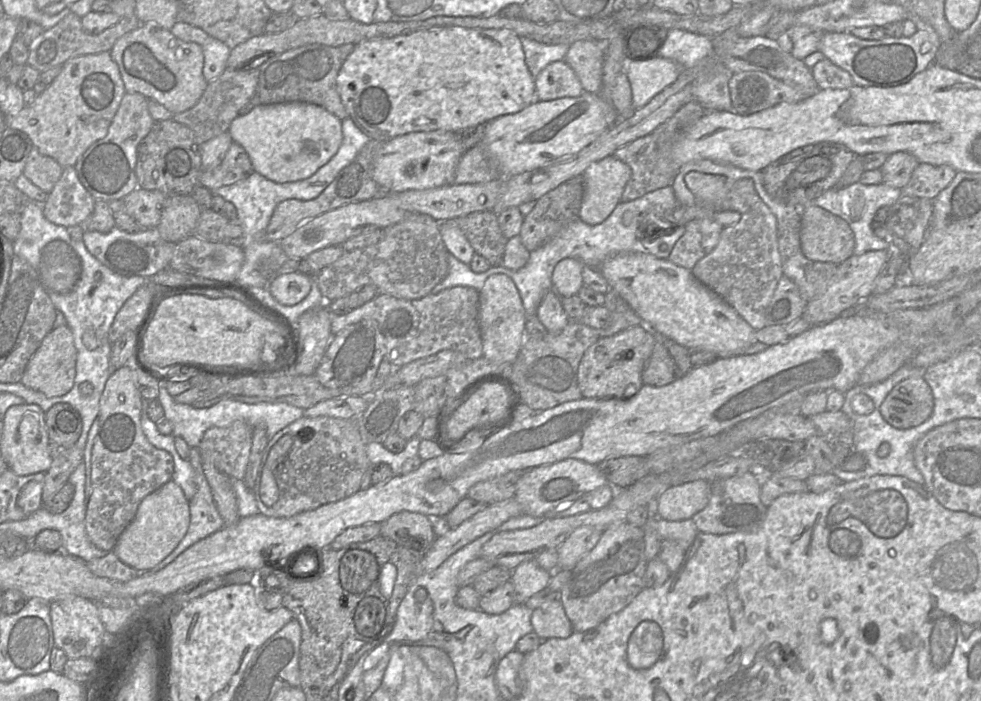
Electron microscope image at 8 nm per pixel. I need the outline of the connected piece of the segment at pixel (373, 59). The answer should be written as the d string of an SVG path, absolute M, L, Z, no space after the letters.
M433 26L391 38L361 41L343 63L337 89L351 119L370 138L379 140L440 129L465 137L474 127L517 113L535 101L534 80L525 64L520 37L509 29Z

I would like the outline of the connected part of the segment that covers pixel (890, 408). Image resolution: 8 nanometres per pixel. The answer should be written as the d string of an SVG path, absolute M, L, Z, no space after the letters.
M923 377L898 382L881 403L880 413L893 427L908 429L926 421L934 406L932 390Z

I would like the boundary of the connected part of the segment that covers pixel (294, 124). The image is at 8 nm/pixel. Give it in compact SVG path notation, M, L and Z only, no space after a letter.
M306 102L256 106L234 119L228 133L245 149L255 172L278 183L310 177L337 153L343 141L342 120L324 107Z

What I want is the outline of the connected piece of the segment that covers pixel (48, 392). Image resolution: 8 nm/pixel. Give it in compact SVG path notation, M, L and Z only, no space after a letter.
M68 325L53 328L44 337L40 346L30 358L20 382L49 398L65 395L74 385L76 359L77 350L74 345L73 334Z

